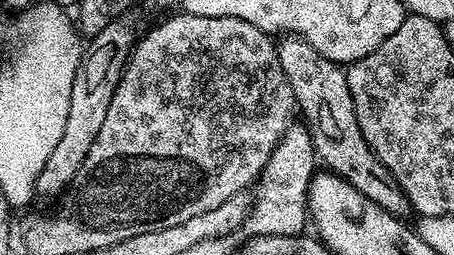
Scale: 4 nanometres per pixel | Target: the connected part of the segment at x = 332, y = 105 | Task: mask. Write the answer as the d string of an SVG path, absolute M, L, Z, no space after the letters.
M284 36L276 46L280 67L283 68L283 73L287 75L288 82L291 83L293 97L297 100L300 114L303 113L304 122L309 126L313 149L317 153L320 164L328 172L336 173L337 176L351 183L357 191L366 195L377 206L383 207L388 213L393 216L406 216L405 213L408 214L411 209L406 193L399 187L398 181L387 171L387 167L379 162L378 157L371 151L370 145L363 138L363 133L359 129L358 120L355 119L354 103L351 100L350 84L347 83L346 79L346 70L337 62L319 55L318 51L299 37Z

